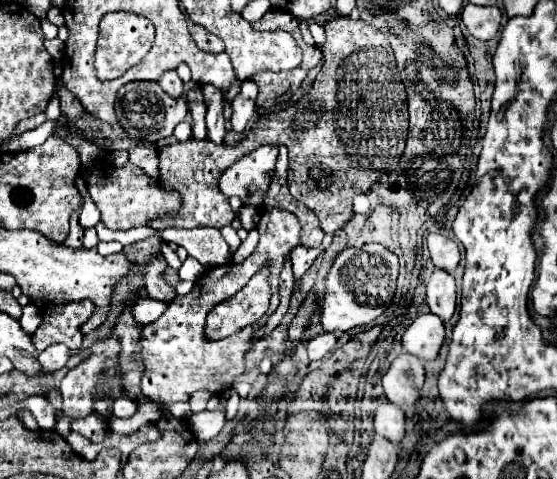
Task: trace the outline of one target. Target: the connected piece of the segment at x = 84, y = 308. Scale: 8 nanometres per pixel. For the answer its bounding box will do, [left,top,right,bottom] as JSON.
[32,301,94,355]

